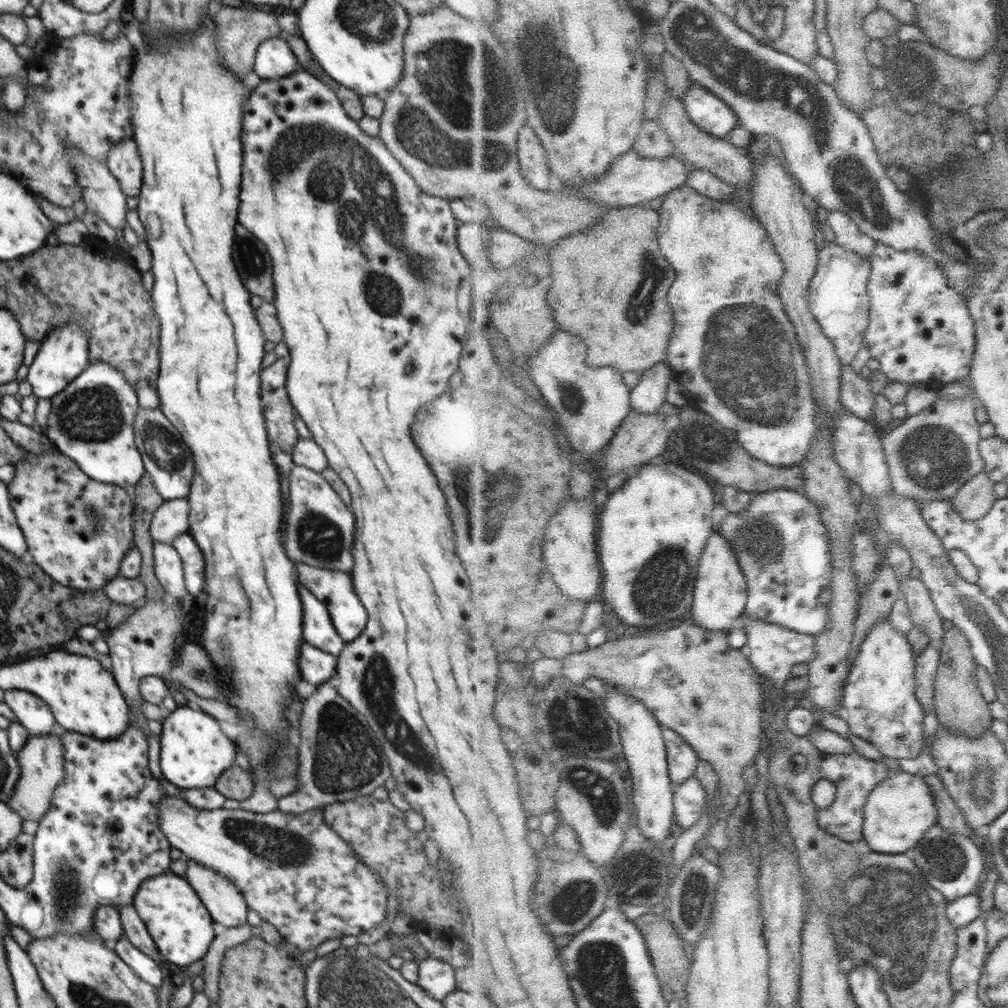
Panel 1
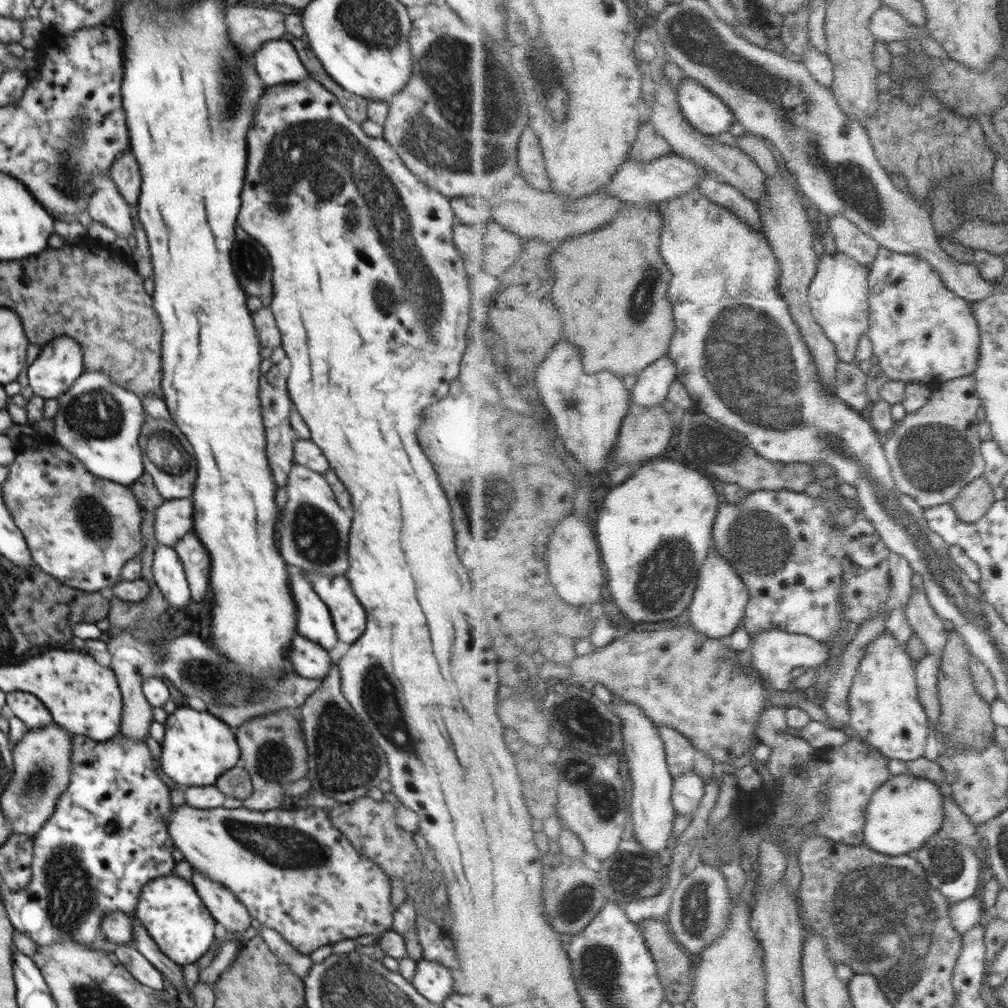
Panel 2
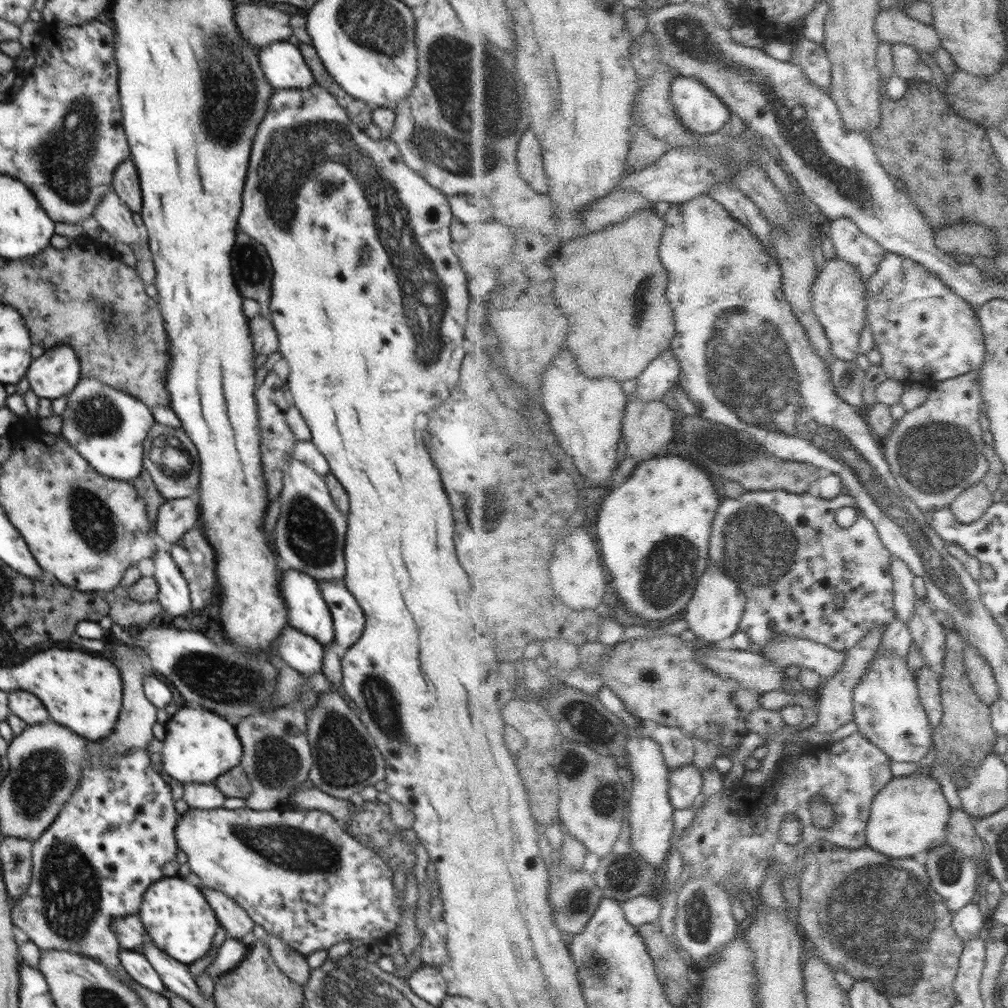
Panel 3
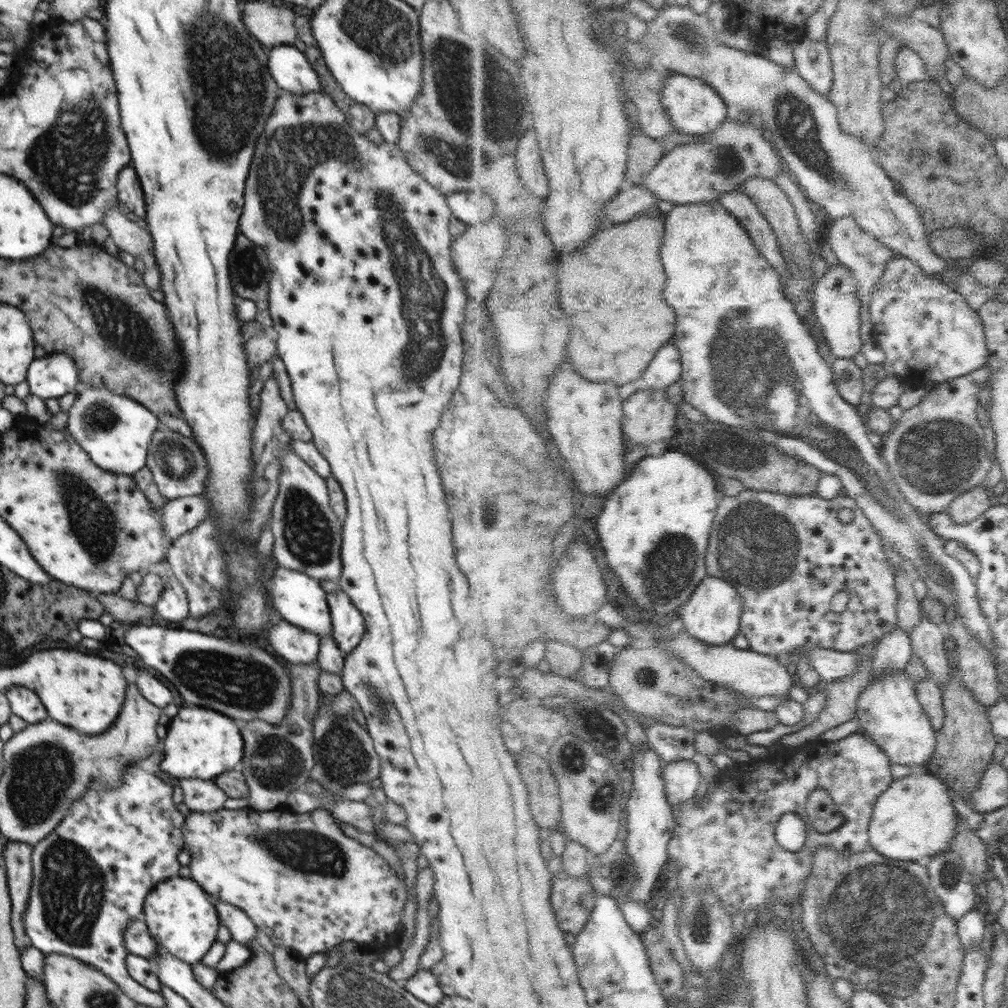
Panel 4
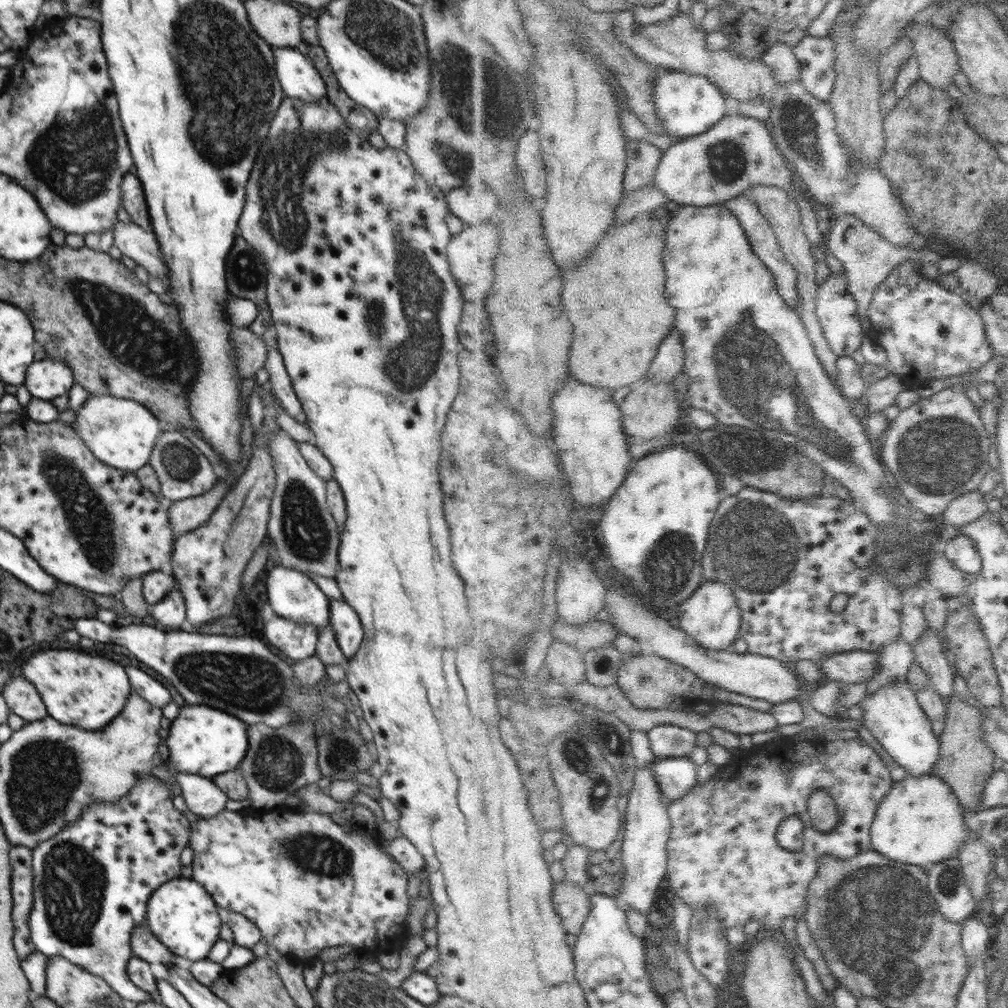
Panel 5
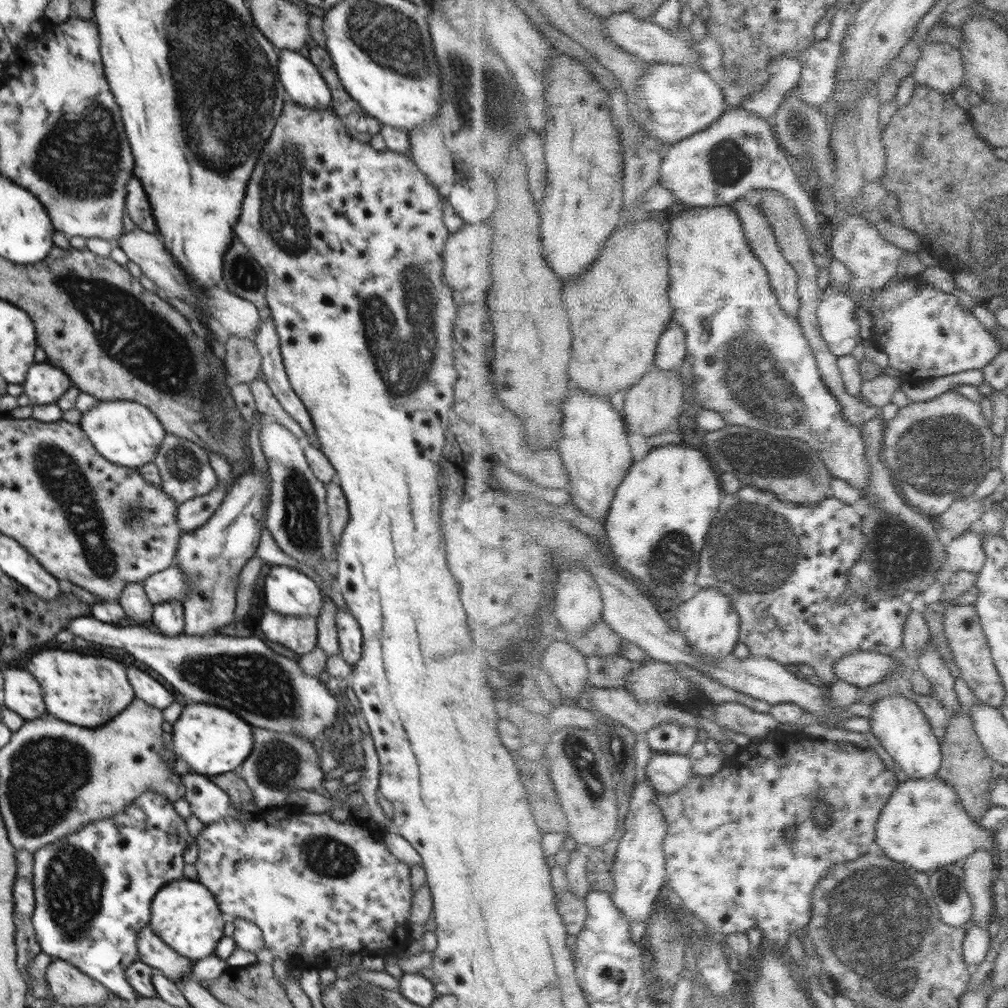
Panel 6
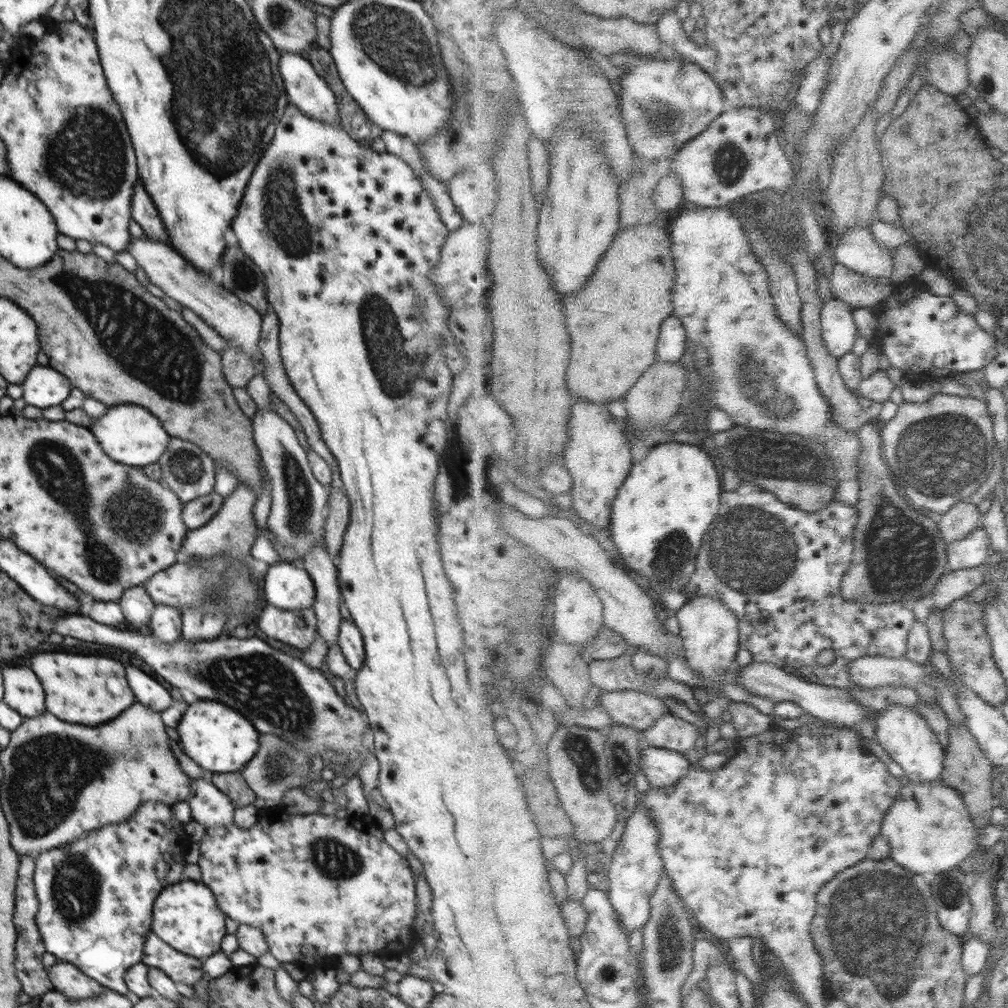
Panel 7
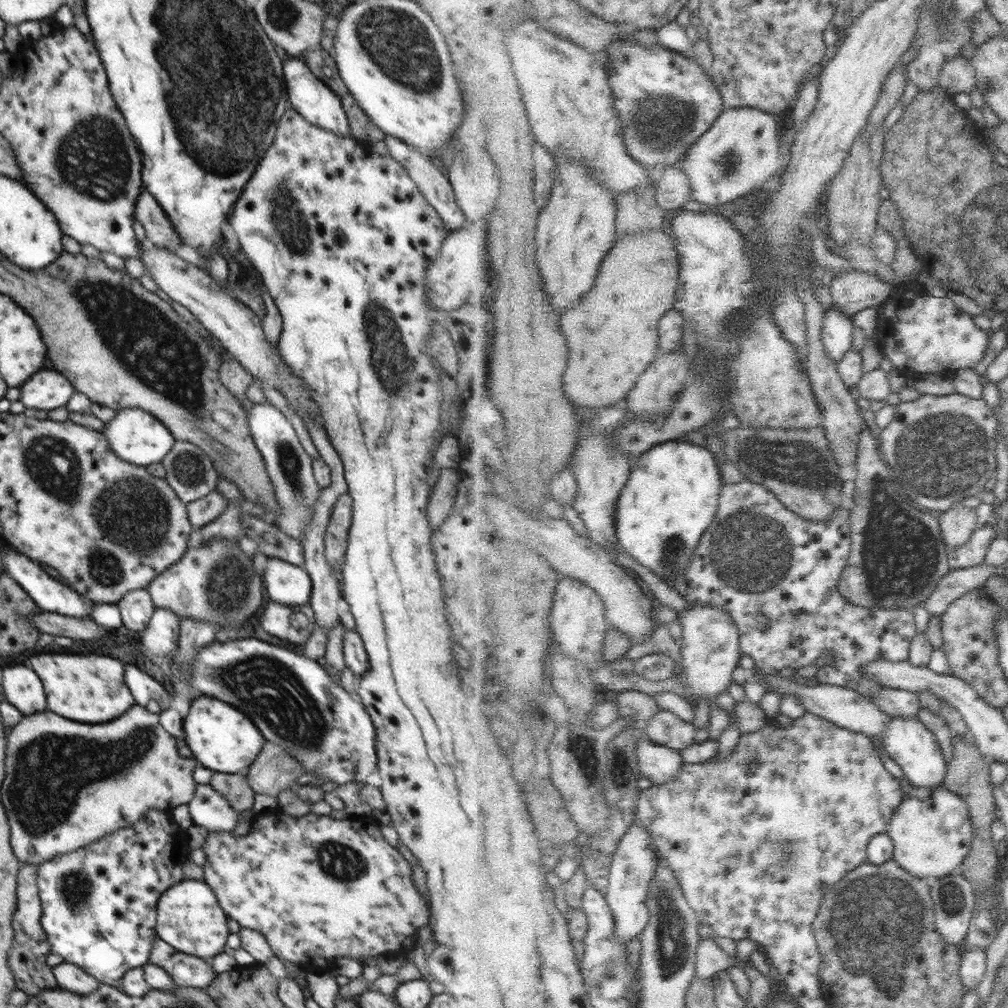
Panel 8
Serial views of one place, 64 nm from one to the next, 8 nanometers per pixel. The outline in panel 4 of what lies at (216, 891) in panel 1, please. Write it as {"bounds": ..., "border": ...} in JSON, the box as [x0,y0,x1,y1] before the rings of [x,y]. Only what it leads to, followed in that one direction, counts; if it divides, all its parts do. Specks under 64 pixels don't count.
{"bounds":[212,900,257,946],"border":[[[222,900],[212,902],[221,924],[230,931],[231,940],[249,946],[250,941],[256,938],[257,932],[257,927],[252,922],[252,919],[240,908],[228,902]]]}

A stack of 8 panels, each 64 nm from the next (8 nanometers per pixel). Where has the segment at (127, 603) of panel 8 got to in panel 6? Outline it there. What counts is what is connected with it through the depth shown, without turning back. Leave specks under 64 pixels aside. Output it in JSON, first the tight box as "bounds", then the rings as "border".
{"bounds":[118,583,154,625],"border":[[[128,583],[118,598],[118,602],[124,609],[125,616],[130,616],[140,625],[149,625],[154,605],[150,602],[143,583]]]}

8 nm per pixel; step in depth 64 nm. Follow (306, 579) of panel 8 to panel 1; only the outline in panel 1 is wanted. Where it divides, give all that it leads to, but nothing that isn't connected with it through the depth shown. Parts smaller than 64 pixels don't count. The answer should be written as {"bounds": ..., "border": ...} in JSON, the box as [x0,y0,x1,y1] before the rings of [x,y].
{"bounds":[298,581,345,657],"border":[[[299,581],[298,594],[302,601],[302,637],[310,646],[337,657],[345,642],[336,632],[328,608]]]}

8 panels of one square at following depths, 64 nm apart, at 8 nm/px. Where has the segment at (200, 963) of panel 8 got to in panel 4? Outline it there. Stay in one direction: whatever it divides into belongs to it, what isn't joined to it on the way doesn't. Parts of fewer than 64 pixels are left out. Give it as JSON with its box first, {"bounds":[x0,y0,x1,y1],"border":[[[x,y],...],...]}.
{"bounds":[123,917,161,959],"border":[[[143,917],[132,919],[123,931],[123,940],[128,953],[146,959],[154,959],[161,950],[150,936],[146,921]]]}

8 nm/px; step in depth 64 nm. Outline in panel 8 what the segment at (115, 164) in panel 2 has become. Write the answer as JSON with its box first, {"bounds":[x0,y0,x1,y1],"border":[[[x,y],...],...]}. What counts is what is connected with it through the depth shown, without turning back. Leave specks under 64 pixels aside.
{"bounds":[135,187,182,252],"border":[[[143,187],[136,199],[135,219],[142,223],[147,240],[156,246],[175,252],[182,245],[182,238],[164,214],[164,208]]]}

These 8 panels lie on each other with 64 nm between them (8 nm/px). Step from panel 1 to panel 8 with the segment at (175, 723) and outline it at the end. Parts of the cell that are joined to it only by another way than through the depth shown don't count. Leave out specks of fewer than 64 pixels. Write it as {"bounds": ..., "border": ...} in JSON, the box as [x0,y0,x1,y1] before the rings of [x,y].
{"bounds":[183,695,265,773],"border":[[[200,695],[183,720],[184,736],[194,759],[214,773],[240,773],[248,768],[264,747],[265,738],[240,710],[216,697]]]}

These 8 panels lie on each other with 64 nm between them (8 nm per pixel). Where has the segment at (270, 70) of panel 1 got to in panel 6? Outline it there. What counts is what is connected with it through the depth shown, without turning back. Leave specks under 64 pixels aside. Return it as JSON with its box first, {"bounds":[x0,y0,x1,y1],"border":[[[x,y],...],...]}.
{"bounds":[278,50,332,110],"border":[[[282,50],[278,58],[278,78],[288,100],[310,109],[324,110],[332,106],[332,92],[309,58],[294,50]]]}

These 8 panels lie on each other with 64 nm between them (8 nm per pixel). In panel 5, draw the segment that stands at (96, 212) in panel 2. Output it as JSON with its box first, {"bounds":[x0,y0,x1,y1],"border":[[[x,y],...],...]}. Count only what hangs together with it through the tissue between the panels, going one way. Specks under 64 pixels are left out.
{"bounds":[112,219,170,288],"border":[[[116,219],[112,225],[114,235],[114,245],[117,246],[122,254],[129,256],[136,262],[146,268],[149,276],[160,279],[162,284],[170,288],[170,276],[168,268],[164,264],[164,254],[160,252],[156,235],[146,232],[142,227],[134,222],[126,223]]]}

